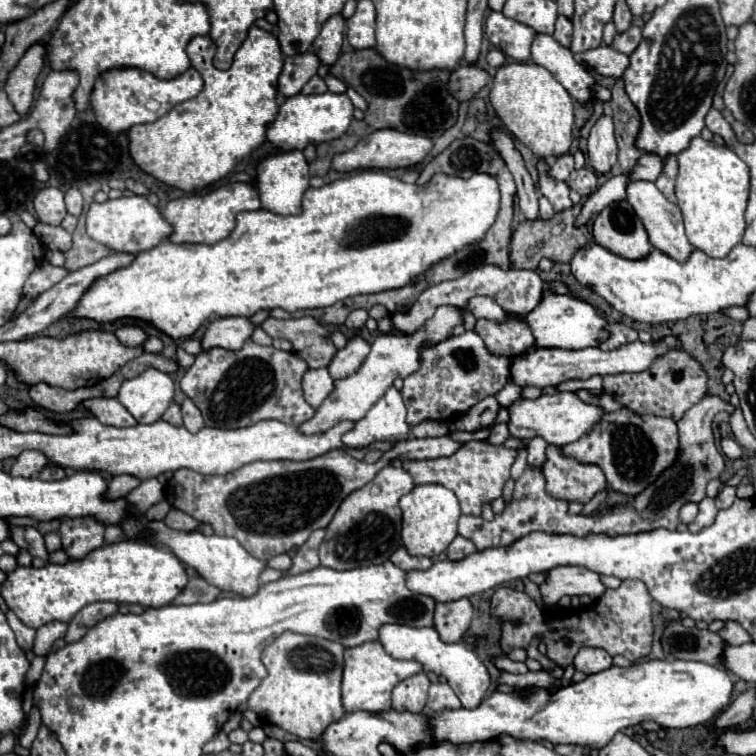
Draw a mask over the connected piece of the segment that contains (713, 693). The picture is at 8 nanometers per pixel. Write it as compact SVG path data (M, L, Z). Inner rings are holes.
M656 659L656 661L638 661L628 669L608 667L600 673L588 675L580 683L570 683L568 687L560 687L550 691L546 687L526 687L514 693L496 691L488 699L482 701L476 709L454 709L428 713L428 721L432 721L432 733L436 741L452 741L452 745L472 745L476 741L488 743L496 741L500 735L510 735L522 741L550 741L556 743L574 743L582 747L602 749L618 731L640 725L644 721L656 721L662 727L694 727L706 723L720 715L732 695L732 681L724 667L706 665L700 661L682 661L682 659Z

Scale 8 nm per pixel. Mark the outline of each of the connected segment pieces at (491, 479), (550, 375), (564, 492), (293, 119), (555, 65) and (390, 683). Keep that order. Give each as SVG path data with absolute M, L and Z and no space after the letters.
M468 441L464 449L452 453L452 457L438 457L432 461L404 461L404 469L412 475L416 485L438 483L452 489L460 501L464 515L478 517L486 503L502 497L504 483L510 479L510 467L518 455L518 449L506 449L504 445L488 445L484 441Z
M674 335L662 337L660 341L634 341L628 345L622 345L620 349L612 349L612 351L602 351L600 347L588 347L588 349L580 349L580 351L570 351L570 349L528 349L522 355L512 357L512 383L518 387L548 387L548 385L560 385L568 379L590 379L594 375L618 375L618 373L634 373L634 371L644 371L648 367L652 367L652 363L656 359L660 359L664 353L668 353L670 349L678 349L680 347L680 339Z
M550 445L548 451L548 461L544 463L544 477L546 477L546 491L554 499L564 499L564 501L578 501L578 503L588 503L596 493L606 489L606 477L598 465L582 465L572 457L564 457L556 445Z
M320 93L320 95L292 95L282 103L276 121L268 127L266 137L272 145L276 145L282 151L292 151L292 149L304 149L308 143L324 143L330 139L338 139L346 133L350 121L352 121L354 105L348 99L346 93Z
M536 35L532 45L532 61L546 67L578 103L586 105L588 101L594 101L592 87L596 79L592 71L580 65L572 51L562 47L554 37Z
M370 641L352 649L346 649L344 653L344 679L342 679L342 703L348 713L352 711L390 711L392 709L392 689L412 677L422 673L422 665L418 661L398 661L390 657L378 641Z

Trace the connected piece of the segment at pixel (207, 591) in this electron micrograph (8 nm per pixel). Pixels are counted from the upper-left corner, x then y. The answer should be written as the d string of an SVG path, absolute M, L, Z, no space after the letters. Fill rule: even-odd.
M190 577L188 585L182 589L182 593L172 601L174 605L184 603L208 603L218 597L218 589L210 583L206 583L202 577Z

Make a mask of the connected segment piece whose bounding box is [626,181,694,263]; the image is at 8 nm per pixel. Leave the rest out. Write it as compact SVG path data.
M630 181L626 187L626 201L630 203L630 207L634 209L636 217L640 217L640 221L644 223L650 243L654 249L660 249L662 253L666 253L668 257L684 263L688 261L690 253L692 253L692 245L684 233L684 223L682 223L682 211L676 203L670 203L652 181Z

